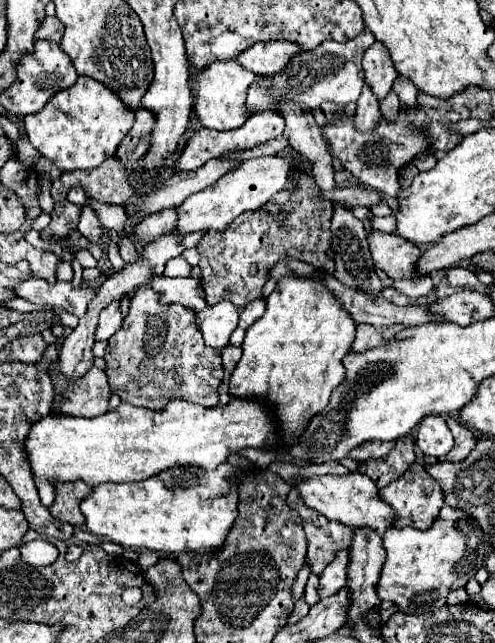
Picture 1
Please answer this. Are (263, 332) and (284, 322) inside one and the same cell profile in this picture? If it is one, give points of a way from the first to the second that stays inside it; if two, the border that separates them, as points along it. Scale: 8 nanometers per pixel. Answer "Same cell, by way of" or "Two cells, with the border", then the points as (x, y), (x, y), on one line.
Same cell, by way of (275, 333)

